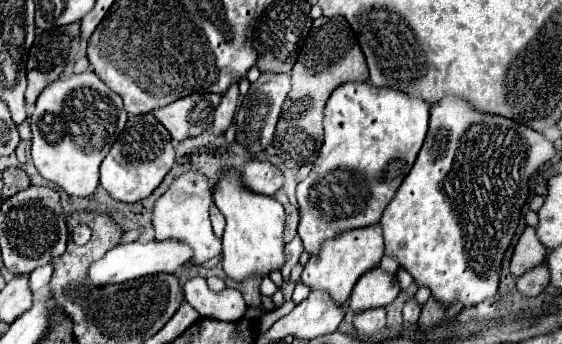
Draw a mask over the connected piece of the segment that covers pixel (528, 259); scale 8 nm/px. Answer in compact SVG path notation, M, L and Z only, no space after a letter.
M526 226L522 236L518 238L518 244L514 246L512 260L510 260L510 272L514 276L524 274L526 270L538 266L546 258L546 248L536 238L536 232L532 226Z

